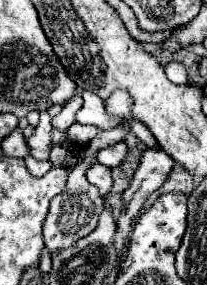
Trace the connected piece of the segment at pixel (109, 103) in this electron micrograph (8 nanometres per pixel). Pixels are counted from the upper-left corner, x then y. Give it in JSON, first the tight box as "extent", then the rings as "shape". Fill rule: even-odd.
{"extent":[105,91,133,115],"shape":[[[115,91],[107,101],[105,101],[105,107],[111,115],[129,115],[131,113],[131,107],[133,107],[133,101],[129,97],[127,91]]]}

